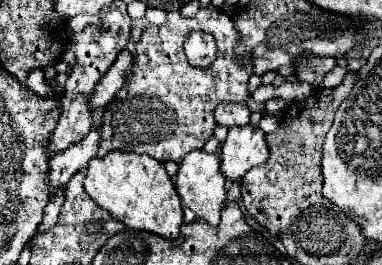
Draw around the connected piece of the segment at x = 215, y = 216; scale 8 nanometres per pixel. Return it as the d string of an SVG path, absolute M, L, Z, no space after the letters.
M203 149L187 153L179 163L179 171L173 183L181 197L183 207L191 209L199 219L207 221L209 225L219 223L223 201L225 201L225 177L219 173L219 157L215 153L207 153Z

